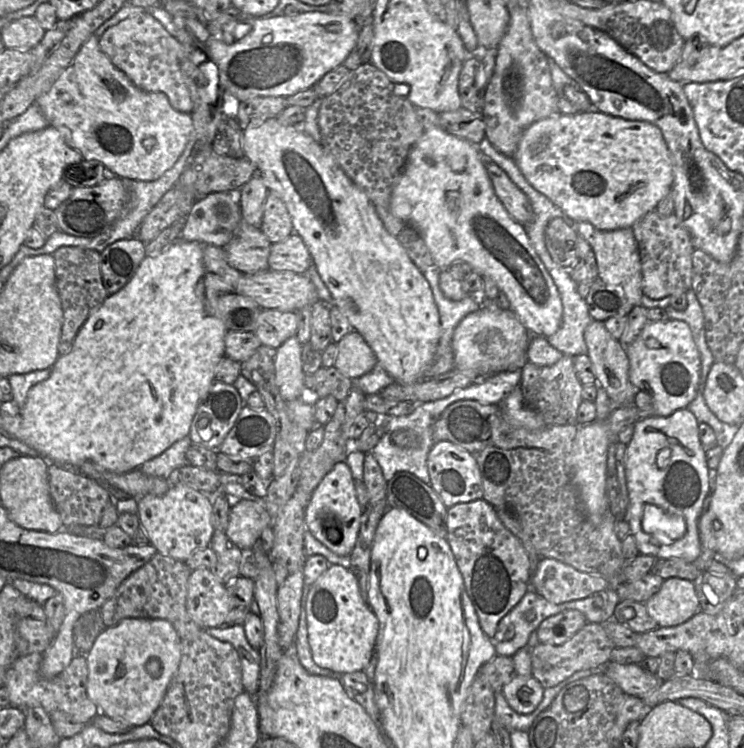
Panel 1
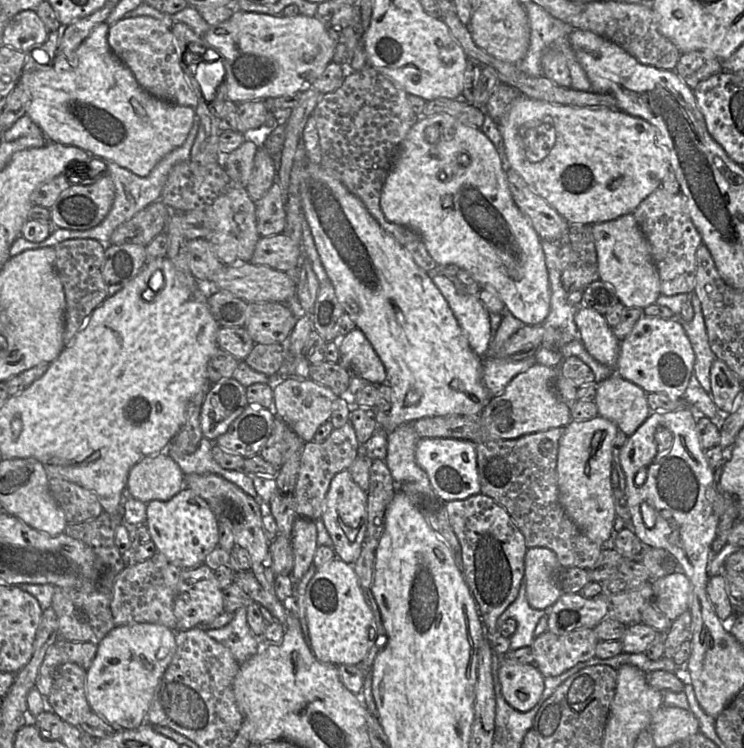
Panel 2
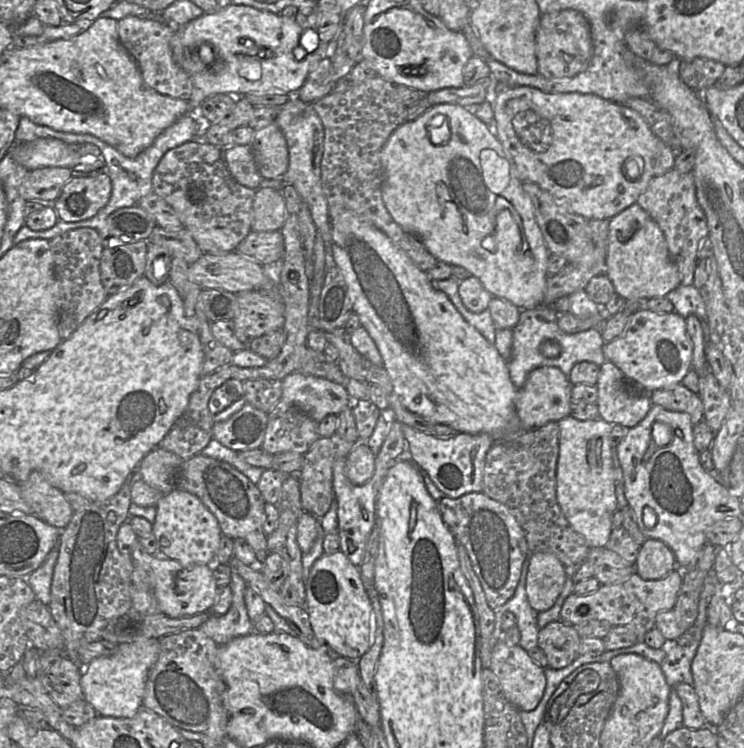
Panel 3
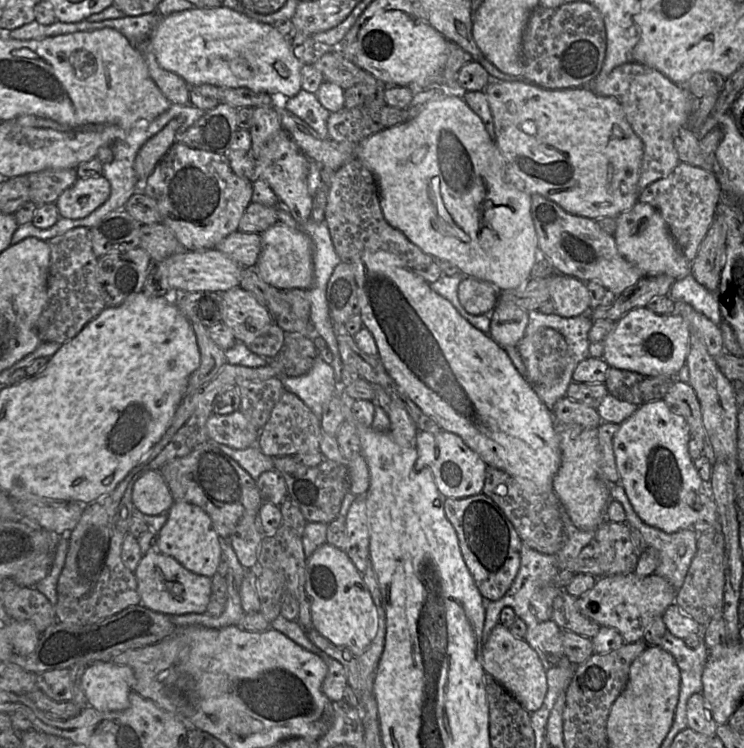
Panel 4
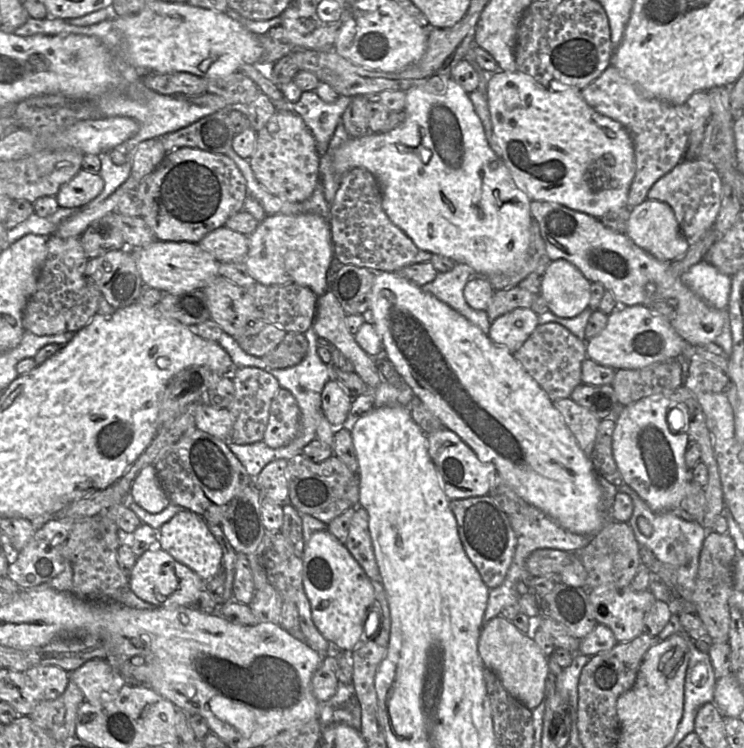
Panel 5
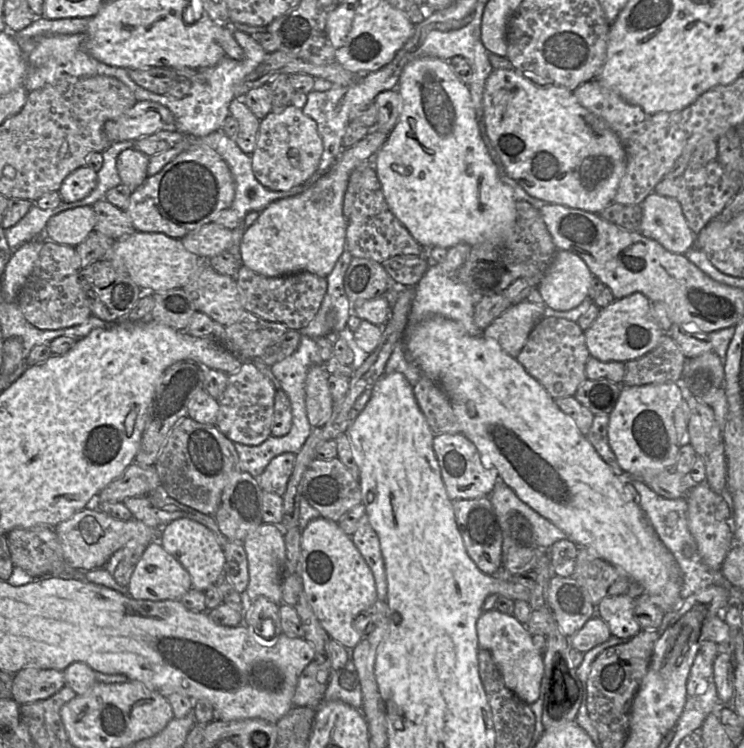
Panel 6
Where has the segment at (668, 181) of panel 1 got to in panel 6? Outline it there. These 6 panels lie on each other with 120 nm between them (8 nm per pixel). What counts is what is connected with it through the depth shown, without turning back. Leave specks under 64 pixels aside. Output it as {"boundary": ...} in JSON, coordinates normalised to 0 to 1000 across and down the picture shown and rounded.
{"boundary":[[[663,92],[649,126],[655,179],[680,233],[712,262],[738,273],[805,286],[823,270],[841,230],[841,203],[817,164],[782,142],[772,124],[753,114],[720,114],[690,92]]]}

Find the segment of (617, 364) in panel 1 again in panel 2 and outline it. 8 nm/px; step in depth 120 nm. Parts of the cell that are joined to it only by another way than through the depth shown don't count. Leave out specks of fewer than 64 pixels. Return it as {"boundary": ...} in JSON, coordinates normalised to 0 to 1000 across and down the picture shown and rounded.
{"boundary":[[[782,408],[772,428],[788,468],[806,485],[828,493],[835,456],[825,448],[813,422]]]}

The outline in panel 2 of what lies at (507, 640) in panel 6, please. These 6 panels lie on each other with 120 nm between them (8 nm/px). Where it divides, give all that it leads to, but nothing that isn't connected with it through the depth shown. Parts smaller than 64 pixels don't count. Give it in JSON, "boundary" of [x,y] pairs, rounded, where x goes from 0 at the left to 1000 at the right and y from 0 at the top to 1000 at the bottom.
{"boundary":[[[676,882],[669,905],[679,937],[698,952],[712,951],[730,929],[733,905],[718,888]]]}

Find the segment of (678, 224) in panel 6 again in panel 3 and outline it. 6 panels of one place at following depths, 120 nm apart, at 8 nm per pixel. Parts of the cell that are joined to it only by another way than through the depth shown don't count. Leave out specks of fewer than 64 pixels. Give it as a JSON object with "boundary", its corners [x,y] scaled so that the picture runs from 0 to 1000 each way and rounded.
{"boundary":[[[858,270],[820,294],[813,366],[840,401],[895,397],[915,381],[914,364],[901,344],[888,305]]]}

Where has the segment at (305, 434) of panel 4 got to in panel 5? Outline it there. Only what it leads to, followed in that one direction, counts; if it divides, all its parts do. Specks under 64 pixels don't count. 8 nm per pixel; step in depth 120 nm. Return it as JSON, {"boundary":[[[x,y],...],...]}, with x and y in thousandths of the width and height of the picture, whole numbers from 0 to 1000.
{"boundary":[[[378,519],[366,535],[353,591],[364,599],[388,594],[401,580],[403,547],[397,531]]]}

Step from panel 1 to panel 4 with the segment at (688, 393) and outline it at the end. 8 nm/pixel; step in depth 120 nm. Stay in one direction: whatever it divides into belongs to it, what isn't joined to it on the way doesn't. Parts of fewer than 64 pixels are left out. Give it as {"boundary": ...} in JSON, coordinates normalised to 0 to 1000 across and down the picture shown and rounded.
{"boundary":[[[858,410],[841,418],[815,452],[792,463],[793,476],[810,480],[820,491],[868,503],[907,505],[922,487],[926,468],[927,437],[921,426],[911,418],[886,421],[870,410]]]}

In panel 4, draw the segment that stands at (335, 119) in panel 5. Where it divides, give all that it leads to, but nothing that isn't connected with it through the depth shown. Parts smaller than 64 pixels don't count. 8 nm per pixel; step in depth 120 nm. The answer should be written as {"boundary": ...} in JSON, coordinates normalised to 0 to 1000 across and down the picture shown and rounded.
{"boundary":[[[405,119],[399,127],[386,131],[382,135],[382,144],[410,162],[419,172],[426,176],[431,186],[442,186],[440,159],[445,150],[434,143],[425,126]]]}

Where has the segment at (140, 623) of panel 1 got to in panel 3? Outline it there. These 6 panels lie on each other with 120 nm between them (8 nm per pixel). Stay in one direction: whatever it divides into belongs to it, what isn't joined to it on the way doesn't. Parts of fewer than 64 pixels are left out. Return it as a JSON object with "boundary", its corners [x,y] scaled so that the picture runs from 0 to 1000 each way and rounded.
{"boundary":[[[184,852],[173,858],[160,861],[153,874],[124,882],[110,894],[108,913],[112,933],[126,945],[132,956],[155,960],[180,959],[192,944],[199,900],[211,884],[214,870],[214,854]]]}

